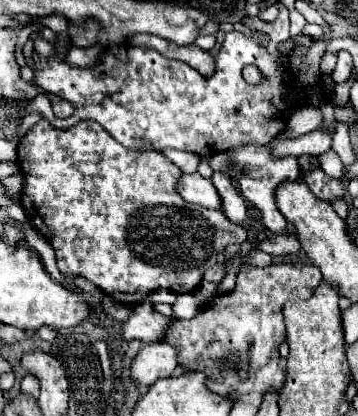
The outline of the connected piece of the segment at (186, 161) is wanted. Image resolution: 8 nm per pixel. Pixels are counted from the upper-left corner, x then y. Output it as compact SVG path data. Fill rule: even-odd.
M164 149L162 153L164 153L170 161L174 161L174 163L176 163L176 167L180 167L180 169L182 169L182 173L192 173L192 171L196 171L198 161L200 161L200 157L198 157L198 155L194 155L194 153L190 153L190 151Z

